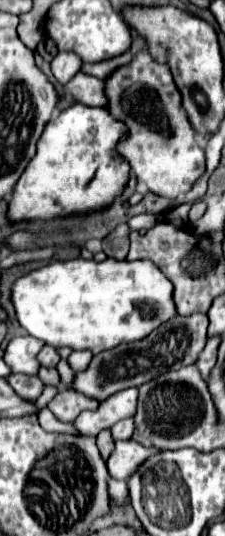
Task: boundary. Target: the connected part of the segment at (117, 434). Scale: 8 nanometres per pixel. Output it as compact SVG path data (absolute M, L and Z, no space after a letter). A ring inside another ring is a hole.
M132 417L122 419L122 421L118 421L118 423L112 427L112 437L114 437L114 441L118 441L118 439L130 439L132 433L134 433L134 419L132 419Z

